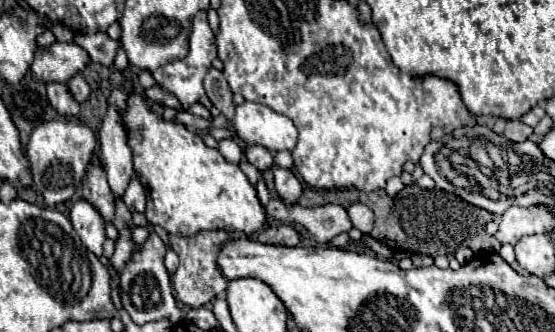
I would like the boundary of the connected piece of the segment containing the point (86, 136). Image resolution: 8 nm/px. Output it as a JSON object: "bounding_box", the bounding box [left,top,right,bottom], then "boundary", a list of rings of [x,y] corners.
{"bounding_box":[27,119,97,207],"boundary":[[[71,119],[41,123],[41,127],[33,129],[27,143],[27,157],[31,165],[33,185],[43,195],[47,207],[55,207],[63,201],[69,201],[75,195],[77,187],[81,185],[87,173],[87,165],[91,161],[95,143],[97,141],[93,131]]]}

